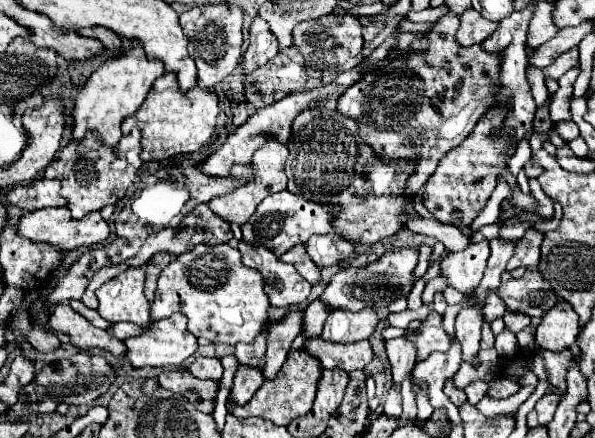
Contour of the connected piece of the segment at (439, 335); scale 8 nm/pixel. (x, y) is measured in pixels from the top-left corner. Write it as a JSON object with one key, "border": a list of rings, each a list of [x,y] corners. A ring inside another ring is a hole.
{"border":[[[431,311],[421,327],[407,335],[407,339],[417,347],[417,361],[427,359],[433,351],[447,351],[451,347],[451,339],[441,325],[441,315],[435,311]]]}

